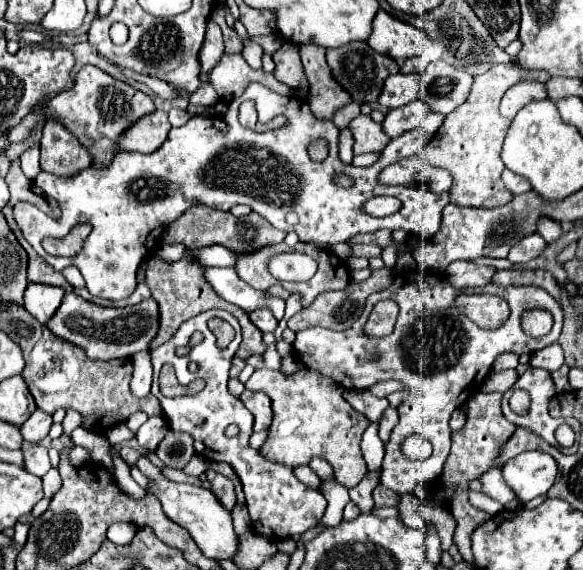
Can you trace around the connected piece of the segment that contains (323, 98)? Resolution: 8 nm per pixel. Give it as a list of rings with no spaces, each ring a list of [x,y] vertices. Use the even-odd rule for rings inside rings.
[[[316,44],[300,46],[300,58],[304,64],[306,78],[310,82],[308,104],[316,118],[330,120],[336,108],[352,102],[352,96],[332,78],[324,52],[326,52],[326,48],[316,46]]]

